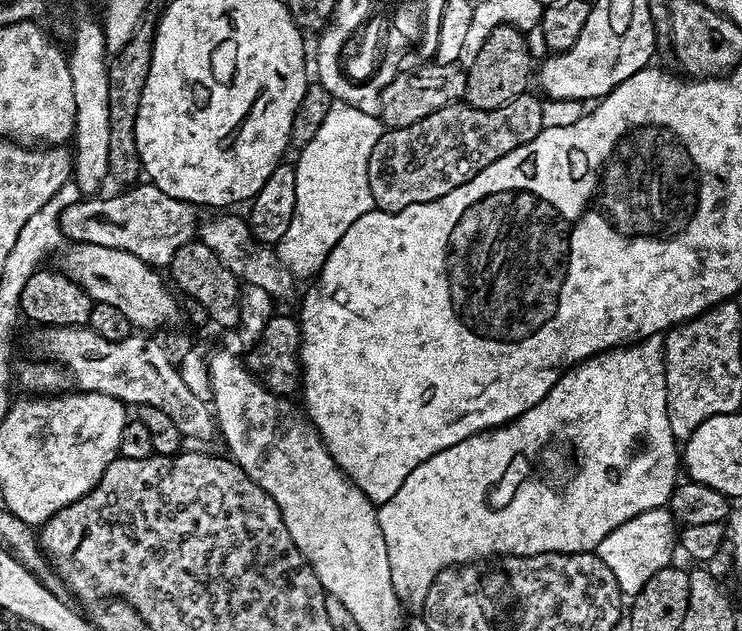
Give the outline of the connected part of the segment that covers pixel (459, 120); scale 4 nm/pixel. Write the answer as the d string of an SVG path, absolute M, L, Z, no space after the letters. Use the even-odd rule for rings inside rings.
M455 100L414 122L414 126L381 131L368 167L373 205L382 212L397 212L406 206L437 200L470 182L490 162L510 154L510 150L498 150L498 136L492 134L490 126L493 113L494 110L478 110L467 101Z

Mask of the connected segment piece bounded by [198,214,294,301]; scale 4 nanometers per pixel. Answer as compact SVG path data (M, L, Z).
M216 214L213 215L216 216L213 220L208 220L205 224L203 221L198 228L199 243L210 246L210 250L218 254L222 266L233 272L237 280L247 286L262 286L262 290L266 290L266 294L270 294L277 301L286 299L292 292L294 277L287 272L269 245L254 238L254 234L248 228L247 219L240 217L239 220L236 216L228 215L232 214Z

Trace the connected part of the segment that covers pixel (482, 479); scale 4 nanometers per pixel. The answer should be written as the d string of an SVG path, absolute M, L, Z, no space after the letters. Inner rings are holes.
M659 339L641 340L627 346L613 348L610 352L600 352L589 360L581 360L574 368L568 369L550 394L503 428L493 428L487 432L479 432L476 436L466 438L422 462L422 466L414 466L414 470L402 482L402 487L394 498L379 505L378 522L382 526L382 538L386 538L386 554L390 554L390 574L394 582L394 590L400 595L405 605L423 605L426 594L430 594L430 586L434 578L442 570L455 568L458 564L484 562L489 558L502 556L533 556L543 552L591 552L600 545L602 538L610 534L610 530L618 530L623 520L634 518L645 510L663 508L672 499L678 477L678 441L669 433L670 414L668 413L668 386L664 369L664 344ZM636 444L645 444L636 452Z

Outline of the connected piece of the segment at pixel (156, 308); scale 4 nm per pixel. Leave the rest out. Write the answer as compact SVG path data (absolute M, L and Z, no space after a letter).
M69 243L59 253L59 271L66 273L74 282L84 288L85 294L97 304L118 306L131 322L133 329L155 333L155 328L168 324L178 312L178 300L172 297L173 289L166 283L159 271L151 264L142 262L126 250L114 250L110 246Z

